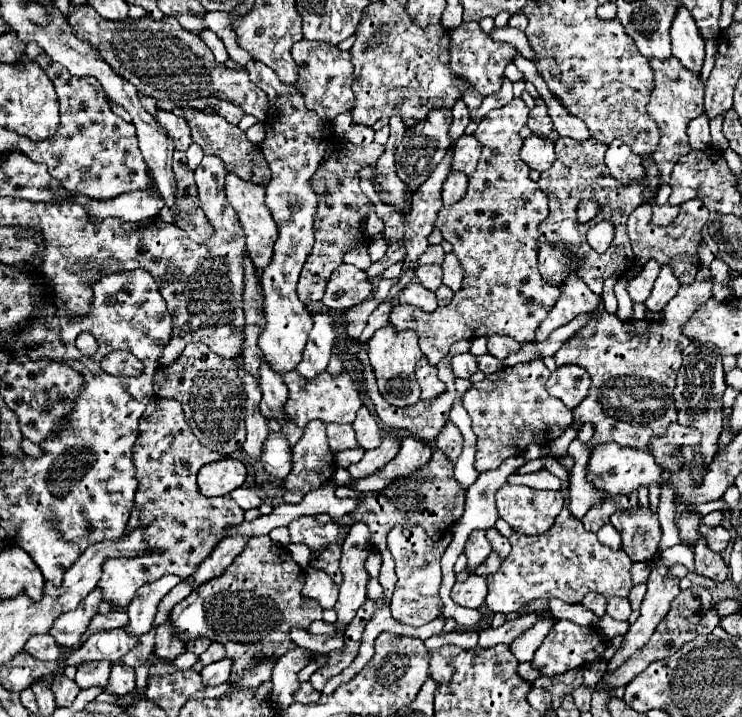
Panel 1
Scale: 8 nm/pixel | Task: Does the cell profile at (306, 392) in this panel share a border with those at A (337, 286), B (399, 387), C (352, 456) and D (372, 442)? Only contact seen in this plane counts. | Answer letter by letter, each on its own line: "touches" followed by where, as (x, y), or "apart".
A: apart
B: apart
C: apart
D: touches (356, 413)

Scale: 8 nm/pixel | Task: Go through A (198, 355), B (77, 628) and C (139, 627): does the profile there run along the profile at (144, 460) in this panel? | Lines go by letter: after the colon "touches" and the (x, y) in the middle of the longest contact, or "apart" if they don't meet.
A: touches (189, 425)
B: touches (101, 591)
C: touches (150, 582)

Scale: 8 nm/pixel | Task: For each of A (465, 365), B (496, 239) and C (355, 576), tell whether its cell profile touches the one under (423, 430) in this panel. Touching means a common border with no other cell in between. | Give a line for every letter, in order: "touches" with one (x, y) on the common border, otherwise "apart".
A: touches (451, 361)
B: touches (450, 348)
C: apart

